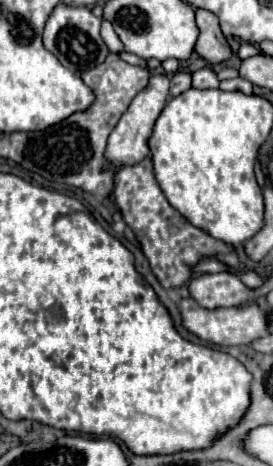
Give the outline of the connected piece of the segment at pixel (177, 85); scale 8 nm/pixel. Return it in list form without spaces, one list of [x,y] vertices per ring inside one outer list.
[[[176,72],[172,76],[172,86],[170,86],[170,96],[178,96],[180,92],[186,92],[192,86],[192,76],[190,72]]]

